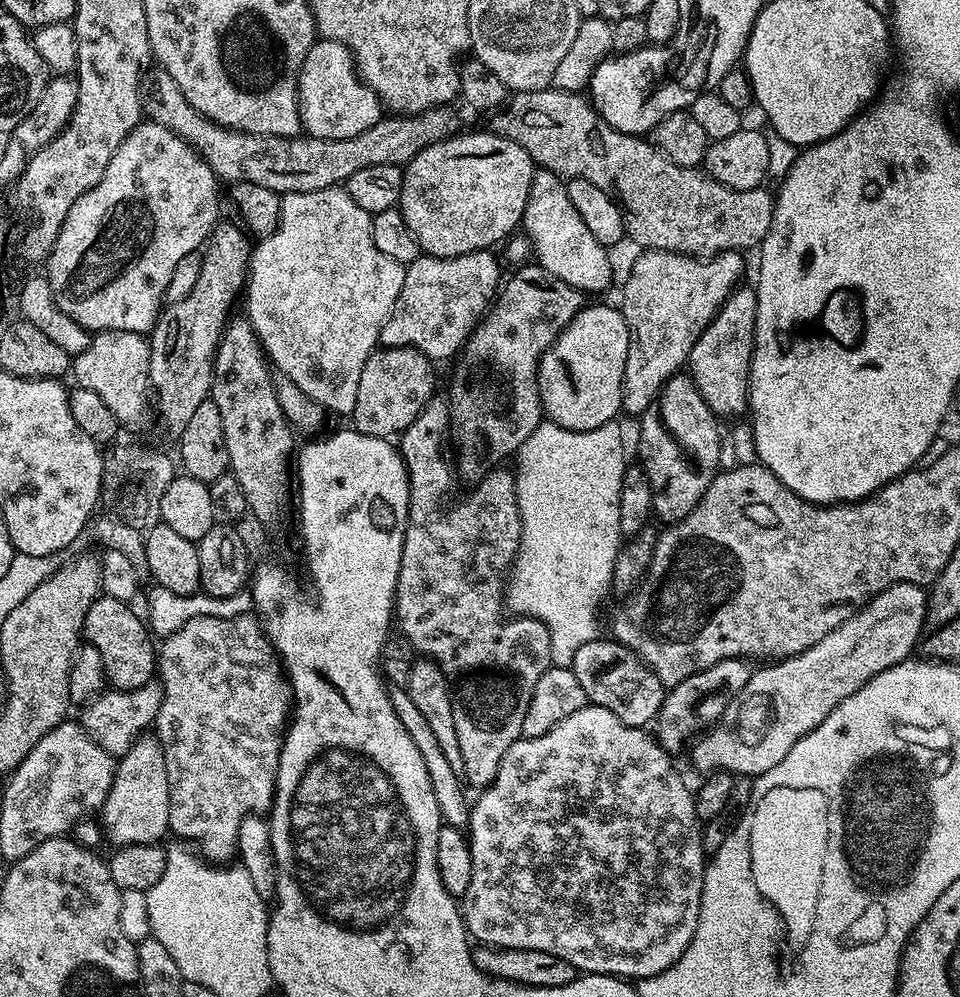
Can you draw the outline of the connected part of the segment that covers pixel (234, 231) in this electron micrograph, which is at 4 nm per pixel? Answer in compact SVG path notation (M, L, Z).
M217 223L206 241L194 290L190 290L186 298L168 304L161 311L148 340L148 383L154 393L154 408L160 411L161 422L176 438L179 438L182 430L186 430L186 422L190 422L194 410L198 410L198 406L209 399L216 348L224 334L225 325L233 315L232 303L236 295L239 292L241 295L246 288L250 237L239 223L224 223Z

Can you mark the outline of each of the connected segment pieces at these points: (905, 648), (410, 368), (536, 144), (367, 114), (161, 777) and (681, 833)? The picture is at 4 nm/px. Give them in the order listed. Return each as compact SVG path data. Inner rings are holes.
M899 587L879 592L851 620L814 642L810 650L757 667L750 682L729 702L720 719L691 745L693 766L701 774L726 771L735 777L753 778L766 774L766 770L774 770L790 754L790 746L798 738L810 734L842 698L850 698L860 688L861 681L856 676L877 676L882 670L909 659L912 647L922 640L928 601L923 591L913 591L916 593L912 600L904 592L907 591ZM856 648L868 655L864 664L856 664Z
M377 347L370 358L366 358L366 366L362 366L358 402L354 402L354 410L350 413L351 427L371 436L399 437L410 426L410 422L418 418L418 414L434 395L436 376L432 368L433 361L416 348Z
M551 86L537 92L518 92L492 118L492 124L490 124L491 131L496 132L499 136L505 136L514 142L518 142L518 146L522 146L522 150L526 150L526 154L530 154L533 165L550 170L561 178L571 178L574 176L586 178L586 182L594 182L594 186L598 186L598 190L602 190L610 199L615 200L624 209L624 231L627 239L629 241L632 239L637 244L637 249L651 250L653 252L677 252L689 258L711 258L719 254L719 252L734 252L745 250L744 248L759 249L760 243L764 241L766 234L770 230L770 222L772 221L776 201L773 193L771 191L767 192L767 187L761 186L759 188L751 188L750 190L734 190L730 186L718 182L713 176L708 175L707 171L700 168L683 168L674 162L670 162L670 158L663 156L647 139L630 136L625 132L614 130L601 118L600 113L592 107L591 103L580 92L564 92L561 88Z
M320 38L310 46L298 78L298 106L300 127L314 138L354 138L354 134L370 130L382 119L380 99L356 75L350 50L337 40Z
M155 735L140 736L128 753L119 757L106 802L98 813L98 823L112 846L121 844L155 844L169 835L170 786L166 778L164 748Z
M585 704L582 710L562 718L546 734L538 738L521 738L506 750L494 782L475 797L470 808L468 828L472 846L472 873L470 886L462 898L464 926L473 941L493 948L517 948L518 950L542 950L554 952L558 958L566 958L581 973L597 972L603 976L618 976L641 980L647 976L662 974L690 946L698 930L698 918L702 906L702 886L706 855L701 836L702 824L696 815L696 798L693 789L680 777L672 765L673 757L665 752L655 735L644 728L626 726L618 714L610 714L597 704Z

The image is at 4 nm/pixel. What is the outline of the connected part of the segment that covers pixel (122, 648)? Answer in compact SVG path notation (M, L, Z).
M101 594L90 610L86 610L82 633L83 639L92 644L98 654L102 654L105 681L121 692L146 686L158 672L157 645L152 645L153 637L141 613L139 616L132 607L127 600Z

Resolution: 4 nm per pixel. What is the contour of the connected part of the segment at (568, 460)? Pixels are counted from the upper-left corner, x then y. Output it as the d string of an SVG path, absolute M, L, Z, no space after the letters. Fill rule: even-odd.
M542 422L526 442L522 442L520 451L514 457L514 475L516 477L516 497L518 498L518 510L522 518L522 534L520 535L520 548L516 551L516 559L513 560L510 575L506 580L506 608L509 613L518 616L533 616L542 621L546 630L550 630L550 646L552 647L552 662L557 668L567 668L571 665L574 654L578 654L578 646L586 646L586 642L597 639L600 628L600 620L596 615L600 612L600 603L604 595L610 592L612 575L614 574L614 562L622 543L620 527L618 526L618 494L622 494L622 474L626 467L624 460L624 440L620 437L619 423L603 424L594 430L575 432L566 430L562 426L551 422Z

